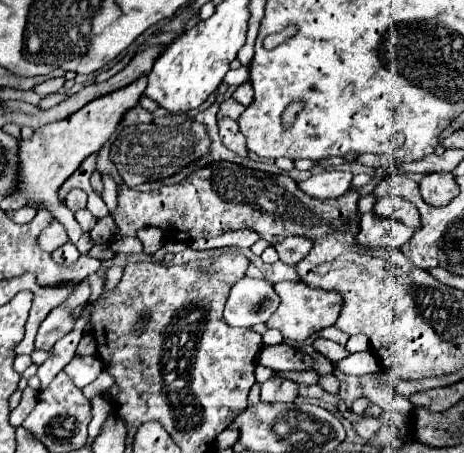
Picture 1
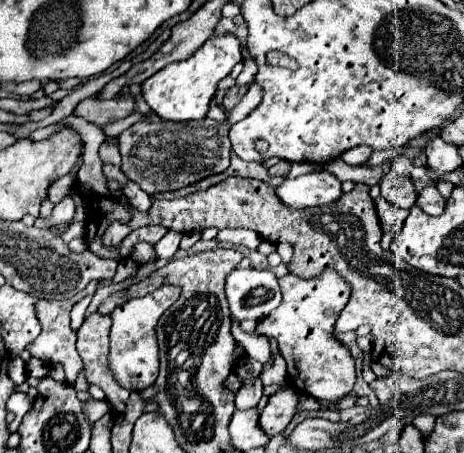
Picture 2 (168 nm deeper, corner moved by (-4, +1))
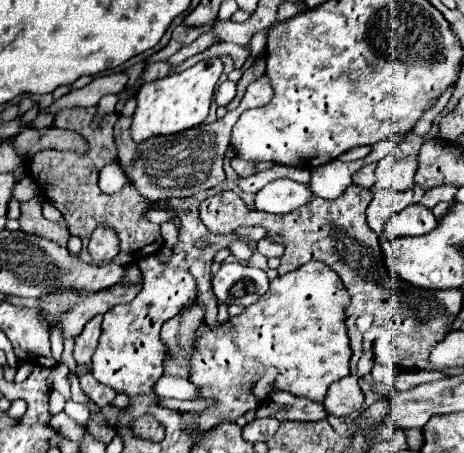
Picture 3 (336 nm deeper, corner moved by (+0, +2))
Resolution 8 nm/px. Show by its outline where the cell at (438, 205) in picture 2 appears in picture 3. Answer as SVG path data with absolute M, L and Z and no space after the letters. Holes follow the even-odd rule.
M411 204L403 212L391 216L391 220L385 224L383 238L395 238L395 236L417 236L425 234L431 228L435 228L435 216L431 208L425 208L423 204Z

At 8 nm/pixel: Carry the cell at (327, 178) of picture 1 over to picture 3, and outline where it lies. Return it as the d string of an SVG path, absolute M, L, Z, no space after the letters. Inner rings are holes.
M279 178L275 182L269 182L265 188L257 192L255 208L271 214L289 214L303 204L311 202L315 194L311 192L309 184L301 184L289 178Z

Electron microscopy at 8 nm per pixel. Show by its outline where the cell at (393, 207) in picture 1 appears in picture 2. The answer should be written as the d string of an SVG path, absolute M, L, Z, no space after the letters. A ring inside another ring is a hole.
M393 167L379 183L381 195L389 199L393 205L399 205L403 209L409 209L417 201L417 191L415 185L409 177L409 169L403 167Z

